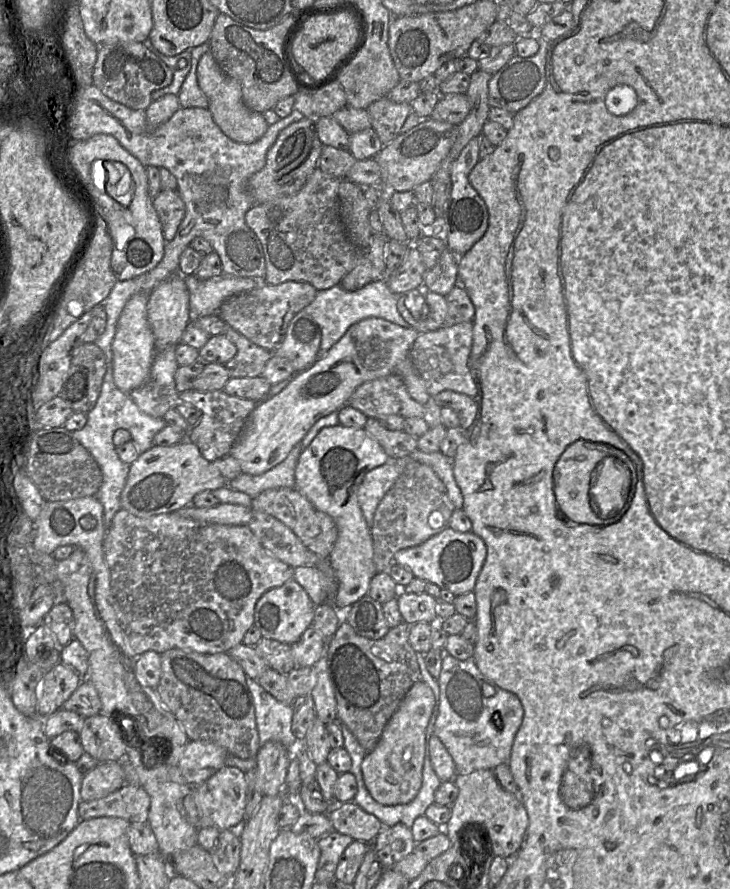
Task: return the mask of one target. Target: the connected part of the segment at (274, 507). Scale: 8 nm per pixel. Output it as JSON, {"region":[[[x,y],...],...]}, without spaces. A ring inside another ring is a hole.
{"region":[[[296,488],[267,489],[252,498],[251,510],[275,517],[289,527],[311,552],[321,558],[329,558],[338,536],[337,526],[328,514],[316,509]]]}

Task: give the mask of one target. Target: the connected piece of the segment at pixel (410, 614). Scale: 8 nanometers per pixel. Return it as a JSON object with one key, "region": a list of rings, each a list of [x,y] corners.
{"region":[[[399,593],[397,598],[398,608],[403,622],[414,624],[416,622],[436,623],[438,600],[427,593]]]}

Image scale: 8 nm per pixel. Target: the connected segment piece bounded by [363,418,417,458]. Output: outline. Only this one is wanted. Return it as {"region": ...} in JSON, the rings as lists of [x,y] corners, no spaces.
{"region":[[[368,418],[363,429],[381,445],[390,458],[403,458],[417,449],[416,438],[404,430],[388,430],[375,418]]]}

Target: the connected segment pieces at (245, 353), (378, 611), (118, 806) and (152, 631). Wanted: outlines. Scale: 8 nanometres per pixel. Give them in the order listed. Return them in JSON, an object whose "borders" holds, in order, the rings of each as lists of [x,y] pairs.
{"borders":[[[[228,324],[224,333],[237,347],[237,353],[225,364],[230,378],[261,376],[274,352],[270,352],[247,339]]],[[[368,595],[354,602],[343,614],[343,619],[358,635],[372,640],[384,637],[390,630],[382,603]]],[[[125,783],[106,797],[82,801],[78,806],[80,820],[98,817],[117,817],[129,823],[147,822],[150,798],[137,784]]],[[[119,510],[107,529],[103,550],[105,562],[110,572],[110,592],[113,599],[116,620],[124,638],[128,655],[137,658],[147,651],[162,654],[170,649],[190,650],[200,654],[227,653],[242,643],[245,633],[254,625],[254,609],[259,598],[267,591],[282,586],[293,579],[294,568],[270,555],[260,544],[247,525],[229,526],[220,524],[201,525],[196,521],[182,517],[176,512],[159,514],[149,518],[140,518],[128,511]]]]}

